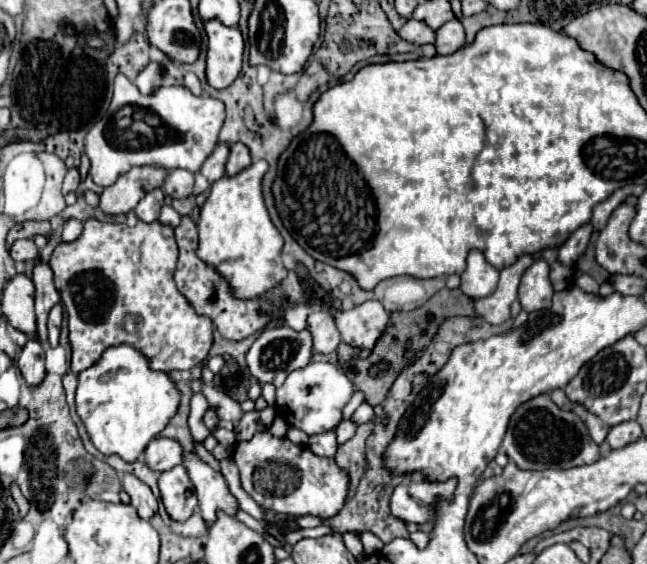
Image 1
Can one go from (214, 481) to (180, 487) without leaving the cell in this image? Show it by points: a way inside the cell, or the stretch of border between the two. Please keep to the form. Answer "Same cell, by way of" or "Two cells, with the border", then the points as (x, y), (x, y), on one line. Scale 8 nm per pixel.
Two cells, with the border (182, 464), (183, 467), (185, 467), (185, 469), (187, 470), (187, 475), (189, 476), (190, 482), (194, 485), (194, 490), (198, 501), (197, 509)

